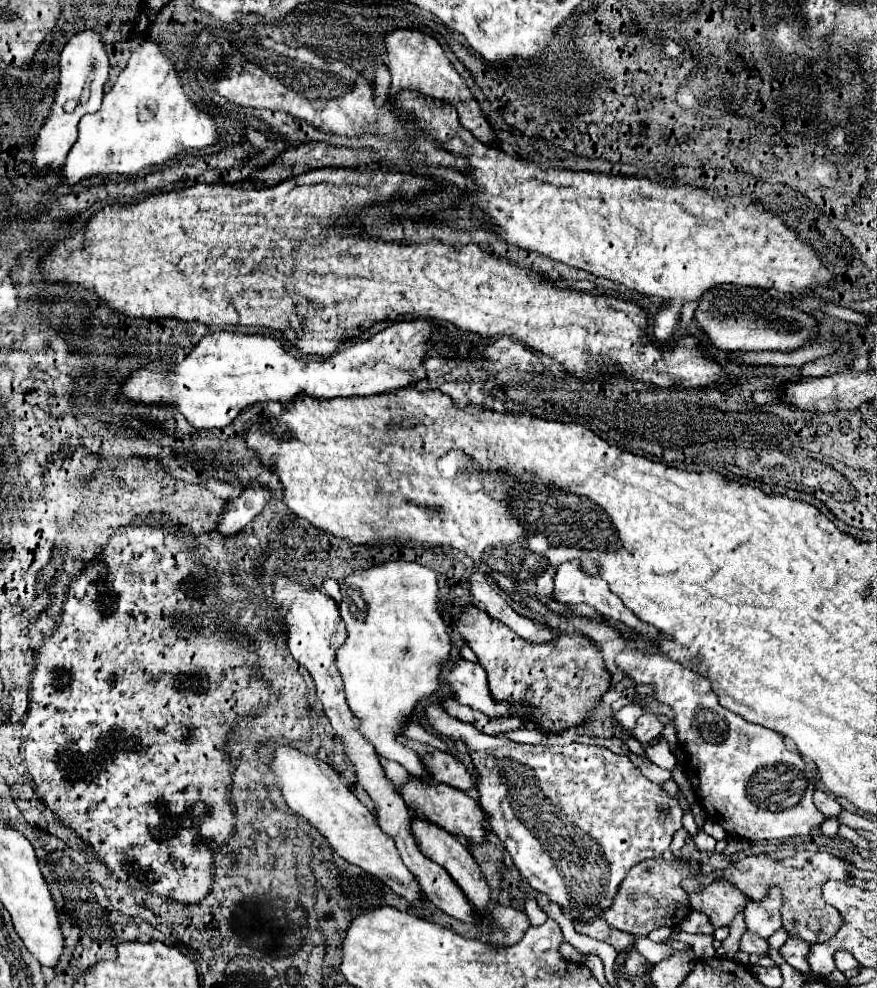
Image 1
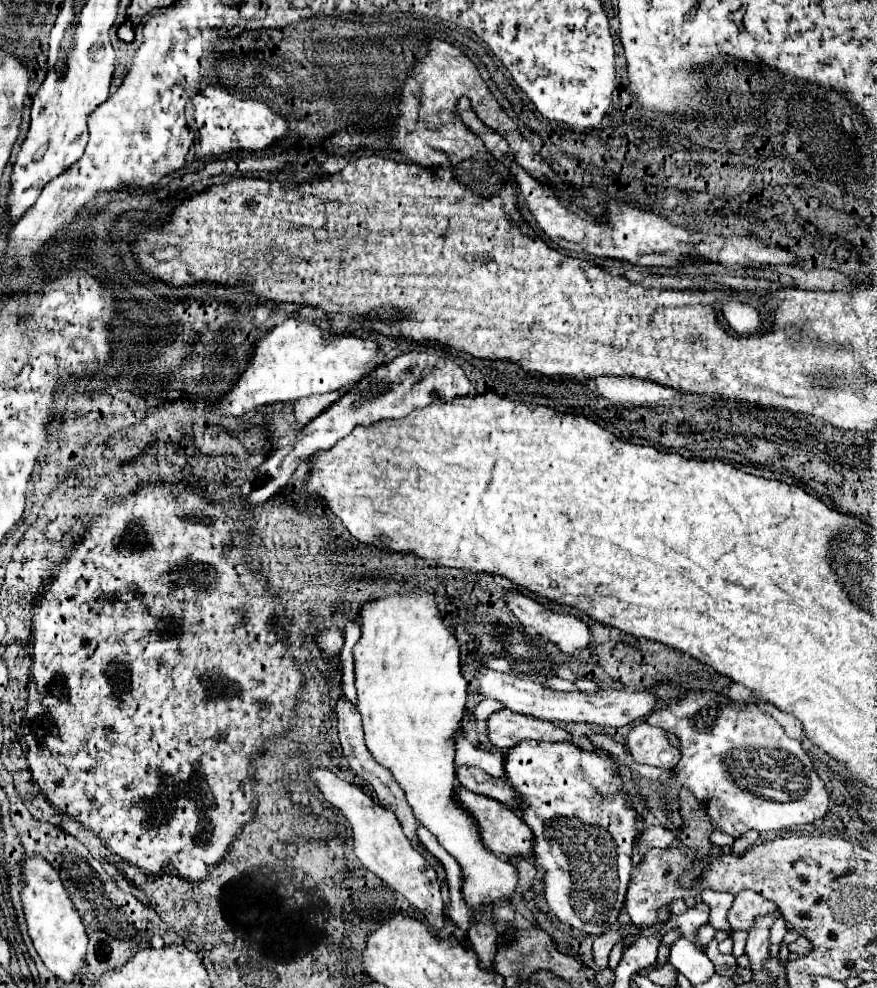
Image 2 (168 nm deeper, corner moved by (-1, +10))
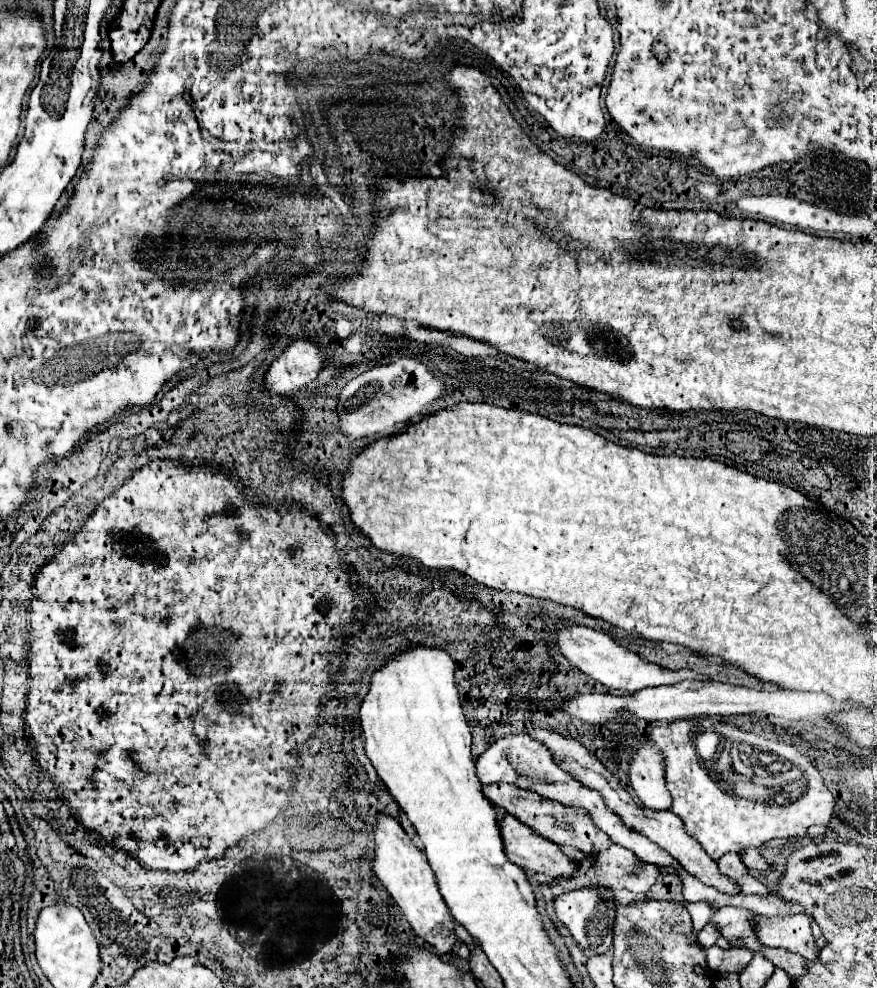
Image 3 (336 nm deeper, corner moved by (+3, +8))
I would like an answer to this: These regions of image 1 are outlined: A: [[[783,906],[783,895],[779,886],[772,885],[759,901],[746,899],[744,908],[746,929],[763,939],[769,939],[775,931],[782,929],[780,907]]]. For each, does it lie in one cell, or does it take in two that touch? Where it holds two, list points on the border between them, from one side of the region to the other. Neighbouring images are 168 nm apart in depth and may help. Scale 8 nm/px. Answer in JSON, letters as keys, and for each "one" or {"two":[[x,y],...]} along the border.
{"A":"one"}

